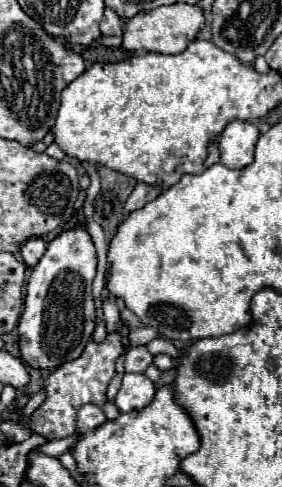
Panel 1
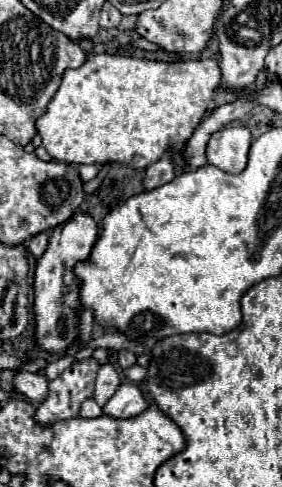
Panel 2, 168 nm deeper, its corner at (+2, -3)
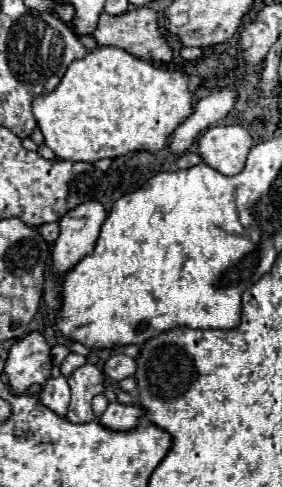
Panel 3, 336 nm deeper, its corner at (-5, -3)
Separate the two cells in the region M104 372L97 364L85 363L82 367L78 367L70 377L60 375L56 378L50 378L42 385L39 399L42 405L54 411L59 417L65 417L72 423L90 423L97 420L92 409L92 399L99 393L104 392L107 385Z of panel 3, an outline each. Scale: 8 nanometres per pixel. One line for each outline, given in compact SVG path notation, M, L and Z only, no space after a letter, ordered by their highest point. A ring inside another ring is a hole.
M85 363L67 377L71 398L65 418L72 423L90 423L97 420L92 409L92 399L104 392L106 380L104 372L97 364Z
M60 375L50 378L41 388L39 399L42 405L54 411L59 417L65 417L71 398L67 377Z

